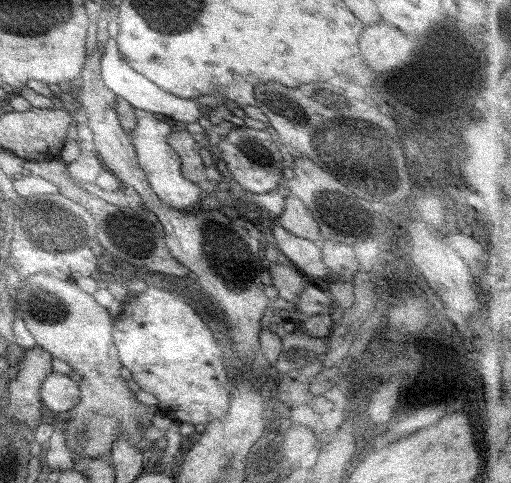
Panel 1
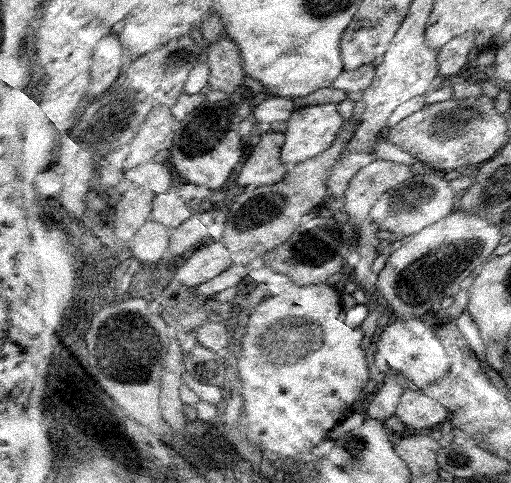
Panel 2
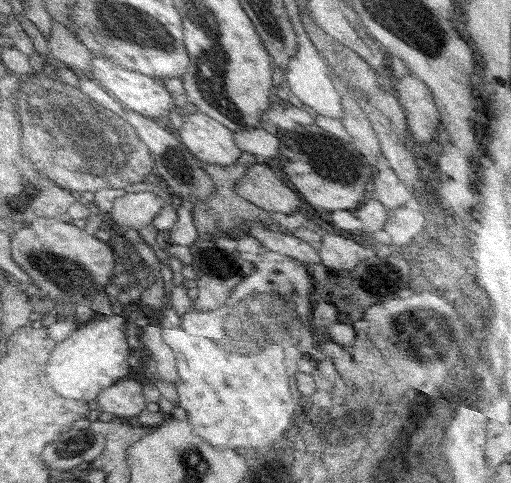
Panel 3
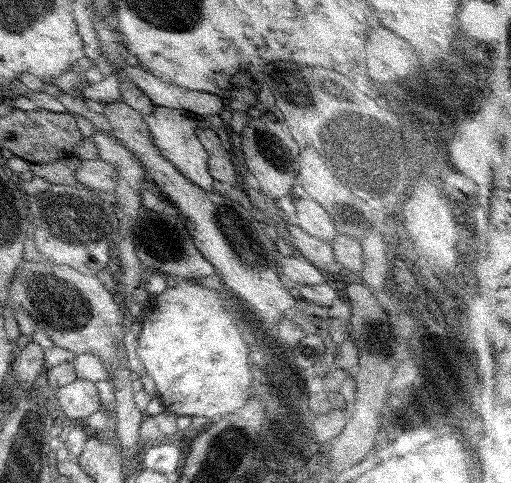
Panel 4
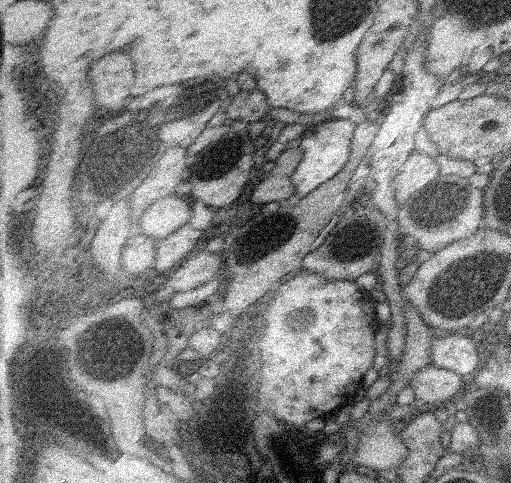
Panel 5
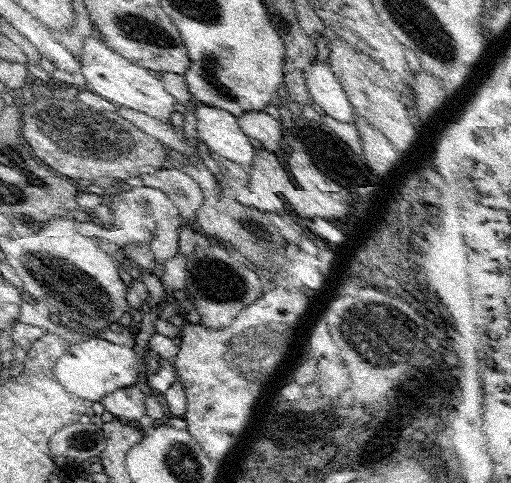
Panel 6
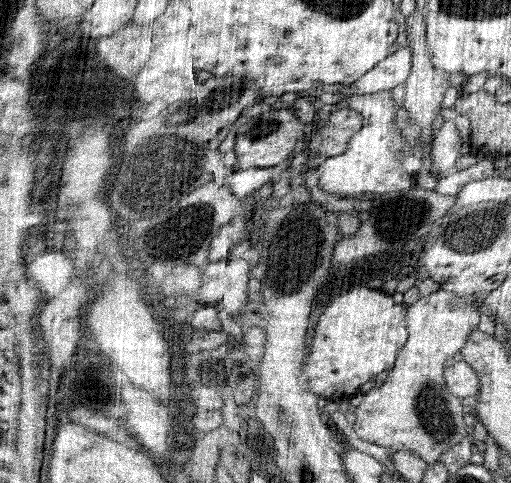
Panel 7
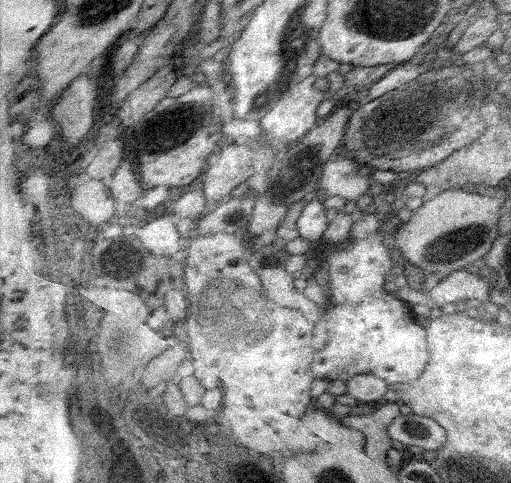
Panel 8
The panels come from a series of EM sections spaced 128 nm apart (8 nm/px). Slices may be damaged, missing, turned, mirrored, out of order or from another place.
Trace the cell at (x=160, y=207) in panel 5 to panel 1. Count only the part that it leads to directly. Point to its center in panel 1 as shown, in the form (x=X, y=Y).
(x=296, y=220)

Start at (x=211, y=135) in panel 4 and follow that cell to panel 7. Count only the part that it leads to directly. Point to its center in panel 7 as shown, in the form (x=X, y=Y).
(x=344, y=124)

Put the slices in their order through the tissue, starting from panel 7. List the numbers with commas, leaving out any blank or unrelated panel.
7, 1, 4, 5, 2, 6, 3, 8

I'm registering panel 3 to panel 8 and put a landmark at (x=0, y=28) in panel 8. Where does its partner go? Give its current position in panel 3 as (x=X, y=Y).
(x=509, y=37)

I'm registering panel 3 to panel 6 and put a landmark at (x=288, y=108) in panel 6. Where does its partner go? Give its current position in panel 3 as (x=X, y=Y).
(x=275, y=118)

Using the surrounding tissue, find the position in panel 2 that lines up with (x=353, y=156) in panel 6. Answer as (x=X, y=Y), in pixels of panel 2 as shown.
(x=171, y=121)

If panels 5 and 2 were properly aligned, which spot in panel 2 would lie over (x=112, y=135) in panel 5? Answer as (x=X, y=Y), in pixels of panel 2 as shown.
(x=107, y=109)

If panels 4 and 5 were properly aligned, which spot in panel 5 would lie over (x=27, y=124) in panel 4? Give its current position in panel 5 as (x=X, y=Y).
(x=486, y=114)

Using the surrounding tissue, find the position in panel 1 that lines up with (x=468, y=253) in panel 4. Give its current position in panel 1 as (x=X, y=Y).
(x=480, y=265)

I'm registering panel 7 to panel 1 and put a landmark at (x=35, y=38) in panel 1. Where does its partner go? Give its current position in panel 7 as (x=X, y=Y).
(x=472, y=22)

